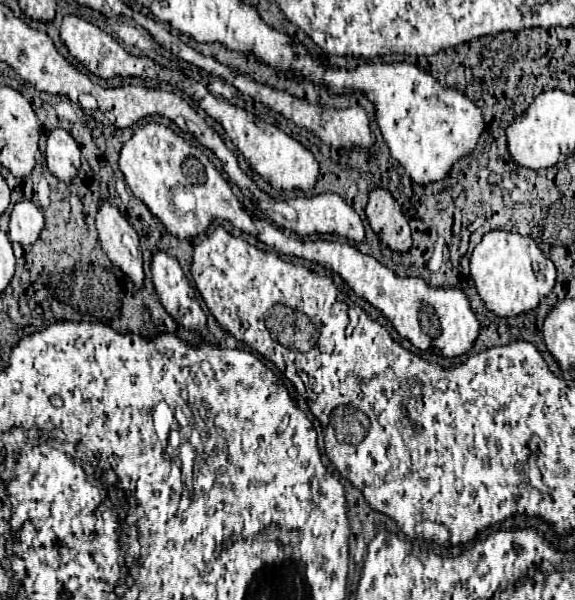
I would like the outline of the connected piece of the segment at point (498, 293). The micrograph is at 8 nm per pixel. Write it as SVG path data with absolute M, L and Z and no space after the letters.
M504 230L488 232L474 248L470 258L470 276L486 308L504 318L534 310L556 284L556 268L534 244L534 240Z

